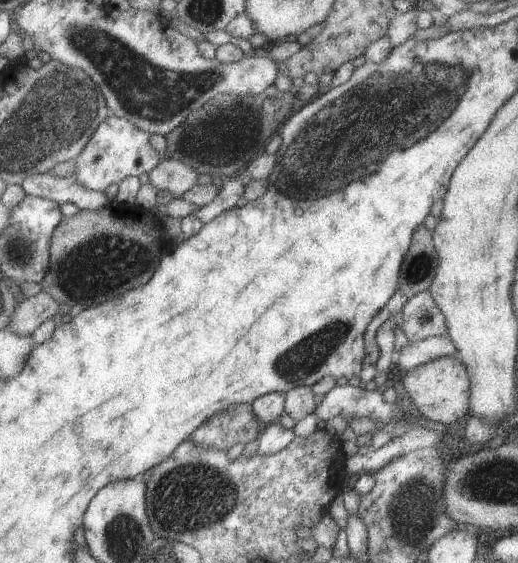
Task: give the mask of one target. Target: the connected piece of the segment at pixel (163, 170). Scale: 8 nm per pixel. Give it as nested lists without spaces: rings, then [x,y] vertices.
[[[164,159],[149,175],[159,191],[168,191],[175,199],[183,199],[194,188],[200,173],[176,159]]]

